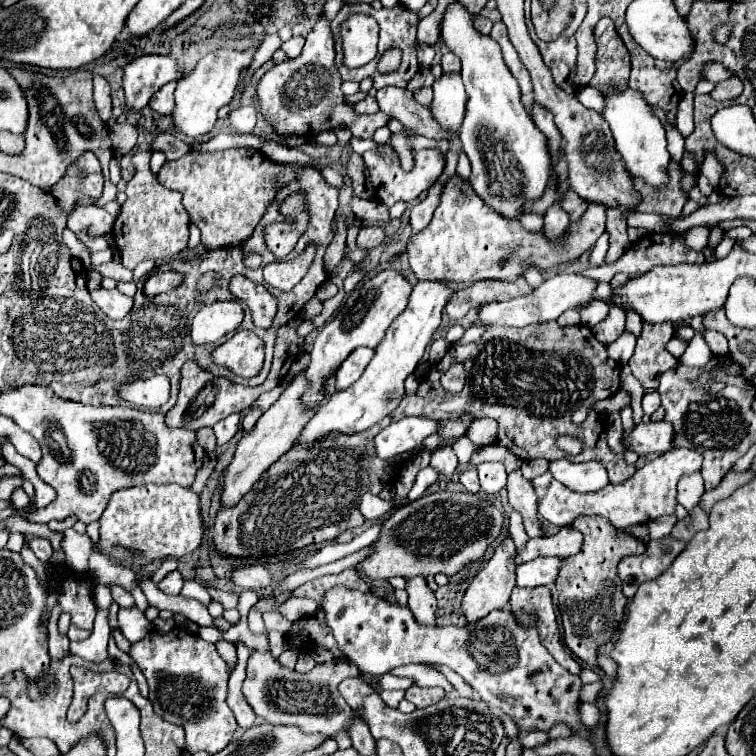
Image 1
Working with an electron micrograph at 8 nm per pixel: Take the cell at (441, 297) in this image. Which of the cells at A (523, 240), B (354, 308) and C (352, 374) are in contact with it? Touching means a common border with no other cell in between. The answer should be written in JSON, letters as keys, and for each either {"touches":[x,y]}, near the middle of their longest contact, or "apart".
{"A":{"touches":[436,280]},"B":{"touches":[396,317]},"C":{"touches":[361,374]}}

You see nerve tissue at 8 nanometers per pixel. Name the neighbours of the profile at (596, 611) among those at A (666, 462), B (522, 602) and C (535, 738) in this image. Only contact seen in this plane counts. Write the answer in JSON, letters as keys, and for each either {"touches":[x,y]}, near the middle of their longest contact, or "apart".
{"A":{"touches":[603,517]},"B":{"touches":[566,648]},"C":"apart"}

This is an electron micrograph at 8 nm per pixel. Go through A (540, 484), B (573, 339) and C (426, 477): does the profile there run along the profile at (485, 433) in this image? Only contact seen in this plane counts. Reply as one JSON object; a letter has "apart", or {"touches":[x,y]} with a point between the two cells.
{"A":"apart","B":{"touches":[491,419]},"C":"apart"}

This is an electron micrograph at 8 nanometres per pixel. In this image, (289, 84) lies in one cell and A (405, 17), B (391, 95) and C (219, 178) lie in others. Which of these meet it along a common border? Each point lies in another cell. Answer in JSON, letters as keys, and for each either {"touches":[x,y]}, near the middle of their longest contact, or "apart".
{"A":{"touches":[334,52]},"B":{"touches":[385,113]},"C":"apart"}

